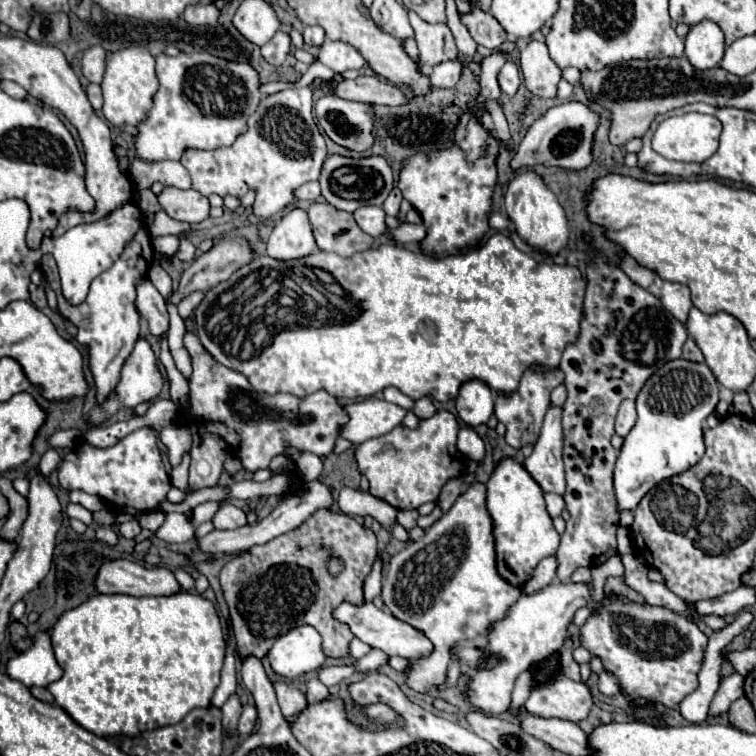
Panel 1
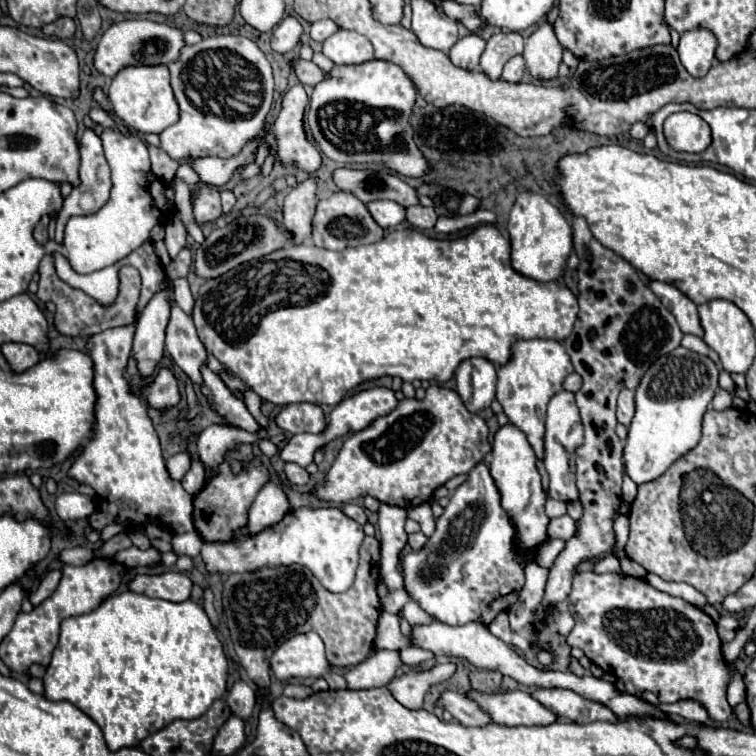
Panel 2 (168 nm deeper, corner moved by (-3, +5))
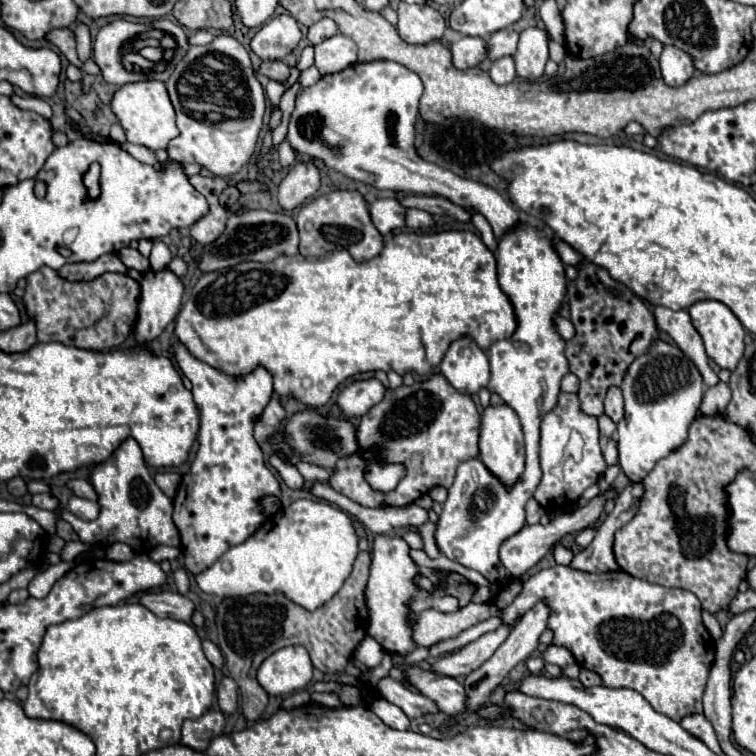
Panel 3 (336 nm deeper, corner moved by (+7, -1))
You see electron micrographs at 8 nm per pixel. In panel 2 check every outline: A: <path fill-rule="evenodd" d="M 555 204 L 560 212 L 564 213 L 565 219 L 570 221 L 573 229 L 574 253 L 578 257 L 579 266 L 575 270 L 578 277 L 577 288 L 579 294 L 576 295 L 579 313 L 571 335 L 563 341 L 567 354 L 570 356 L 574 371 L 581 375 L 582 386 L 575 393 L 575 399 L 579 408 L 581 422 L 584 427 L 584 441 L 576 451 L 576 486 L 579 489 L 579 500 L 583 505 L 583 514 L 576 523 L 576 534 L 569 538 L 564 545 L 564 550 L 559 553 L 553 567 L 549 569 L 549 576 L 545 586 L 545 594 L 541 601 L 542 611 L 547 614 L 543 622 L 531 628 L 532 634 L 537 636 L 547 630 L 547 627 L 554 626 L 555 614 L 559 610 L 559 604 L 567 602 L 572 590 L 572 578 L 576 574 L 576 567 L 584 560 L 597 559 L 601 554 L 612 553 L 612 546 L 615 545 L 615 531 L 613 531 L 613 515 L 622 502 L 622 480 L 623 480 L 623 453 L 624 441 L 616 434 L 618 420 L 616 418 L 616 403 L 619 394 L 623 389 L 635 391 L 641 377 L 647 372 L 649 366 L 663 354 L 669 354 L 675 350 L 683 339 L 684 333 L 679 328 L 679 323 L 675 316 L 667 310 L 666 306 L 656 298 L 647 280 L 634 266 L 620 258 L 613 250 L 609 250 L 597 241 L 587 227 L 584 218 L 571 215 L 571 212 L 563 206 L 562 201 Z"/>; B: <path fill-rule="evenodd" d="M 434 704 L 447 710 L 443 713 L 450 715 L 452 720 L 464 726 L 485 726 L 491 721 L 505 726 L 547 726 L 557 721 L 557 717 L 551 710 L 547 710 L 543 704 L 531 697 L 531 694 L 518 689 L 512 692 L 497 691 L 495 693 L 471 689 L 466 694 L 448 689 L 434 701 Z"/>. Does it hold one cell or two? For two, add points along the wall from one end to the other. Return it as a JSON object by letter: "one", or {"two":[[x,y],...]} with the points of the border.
{"A":"one","B":{"two":[[463,694],[473,701],[491,720]]}}

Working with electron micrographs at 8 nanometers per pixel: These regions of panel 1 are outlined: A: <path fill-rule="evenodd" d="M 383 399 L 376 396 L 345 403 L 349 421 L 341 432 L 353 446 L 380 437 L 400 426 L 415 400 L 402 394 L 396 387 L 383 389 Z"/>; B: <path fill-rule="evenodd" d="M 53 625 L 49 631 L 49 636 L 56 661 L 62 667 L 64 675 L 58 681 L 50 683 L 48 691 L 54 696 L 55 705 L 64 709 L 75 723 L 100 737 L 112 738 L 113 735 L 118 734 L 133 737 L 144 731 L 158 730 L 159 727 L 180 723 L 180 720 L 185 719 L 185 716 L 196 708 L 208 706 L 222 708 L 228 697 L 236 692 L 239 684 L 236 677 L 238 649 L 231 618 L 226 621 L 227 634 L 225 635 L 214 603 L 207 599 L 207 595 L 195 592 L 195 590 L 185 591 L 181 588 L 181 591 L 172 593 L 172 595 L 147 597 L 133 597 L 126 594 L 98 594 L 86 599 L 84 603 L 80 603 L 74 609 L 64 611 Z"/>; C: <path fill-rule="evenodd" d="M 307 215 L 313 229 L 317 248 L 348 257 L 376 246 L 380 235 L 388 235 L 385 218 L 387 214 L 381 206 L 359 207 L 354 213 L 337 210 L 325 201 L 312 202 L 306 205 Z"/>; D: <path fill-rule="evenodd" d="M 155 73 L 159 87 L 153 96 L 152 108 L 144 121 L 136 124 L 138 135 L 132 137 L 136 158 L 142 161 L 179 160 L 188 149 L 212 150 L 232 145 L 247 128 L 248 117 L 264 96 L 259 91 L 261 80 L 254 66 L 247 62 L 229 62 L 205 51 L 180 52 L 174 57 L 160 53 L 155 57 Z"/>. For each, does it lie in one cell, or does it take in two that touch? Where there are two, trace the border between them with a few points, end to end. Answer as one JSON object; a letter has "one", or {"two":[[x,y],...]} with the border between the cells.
{"A":{"two":[[383,399],[399,404],[407,409]]},"B":{"two":[[226,635],[224,638],[225,650],[220,680],[211,696],[211,705]]},"C":{"two":[[353,213],[352,218],[357,225],[376,240]]},"D":"one"}

